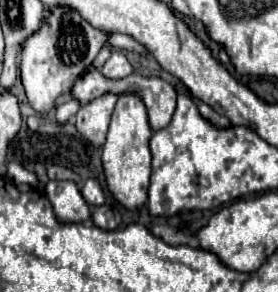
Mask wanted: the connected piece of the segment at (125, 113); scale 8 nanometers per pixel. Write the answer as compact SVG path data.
M123 92L115 104L107 142L103 144L103 170L107 186L127 208L141 208L147 202L147 188L151 178L151 150L149 140L153 136L147 108L137 92Z

